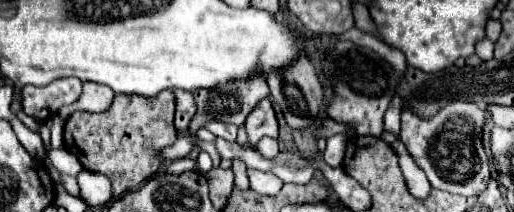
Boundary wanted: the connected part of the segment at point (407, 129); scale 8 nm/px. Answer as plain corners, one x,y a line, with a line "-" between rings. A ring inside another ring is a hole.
450,102
430,120
420,120
404,110
400,140
406,144
414,162
426,172
432,188
460,196
476,196
486,190
490,180
490,158
482,144
484,122
486,112
472,102

